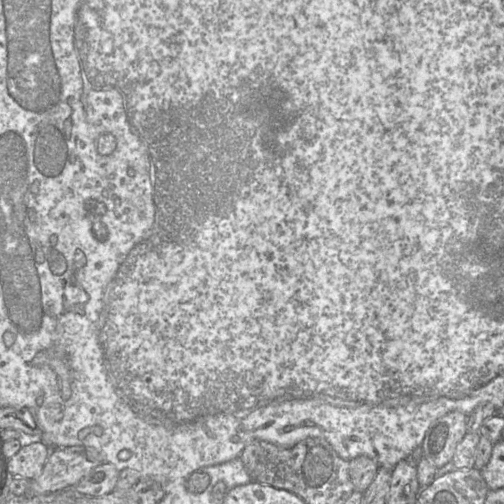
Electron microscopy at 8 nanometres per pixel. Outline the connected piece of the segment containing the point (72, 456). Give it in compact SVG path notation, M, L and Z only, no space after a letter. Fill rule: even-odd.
M74 445L50 448L50 454L41 473L37 477L29 479L31 482L25 496L42 495L65 488L73 488L84 475L102 463L107 463L104 462L102 453L90 446Z

